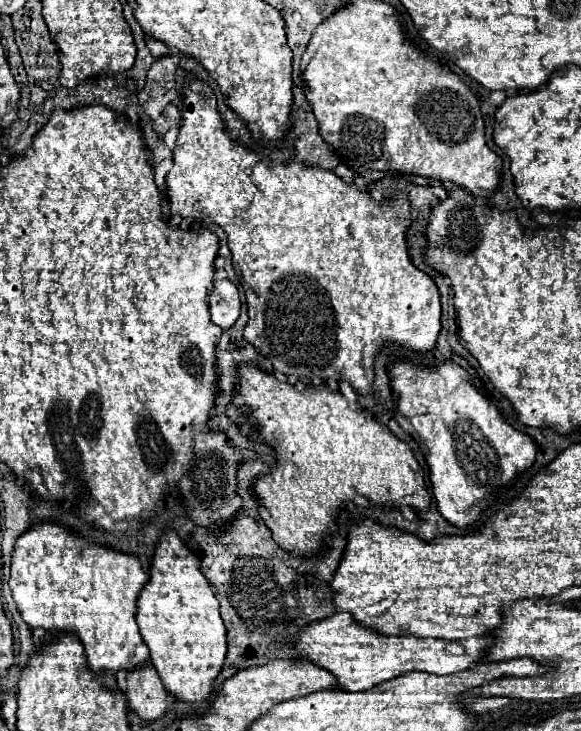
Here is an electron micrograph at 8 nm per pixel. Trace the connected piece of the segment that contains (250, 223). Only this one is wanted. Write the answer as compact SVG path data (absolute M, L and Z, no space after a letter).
M187 77L183 83L185 99L183 99L183 123L177 135L177 143L173 149L173 169L167 175L167 197L169 197L169 207L173 215L179 215L183 219L209 219L211 223L219 225L229 239L229 249L233 255L233 267L239 273L239 281L245 289L247 297L247 307L249 307L249 321L247 327L243 329L243 337L247 343L251 343L259 355L267 357L277 373L283 373L285 377L295 377L291 381L301 381L301 383L327 383L333 379L335 383L347 381L357 393L361 395L373 395L373 383L375 383L375 359L383 351L387 343L395 343L403 349L415 351L415 353L427 353L433 351L437 345L437 335L441 331L441 303L439 303L439 289L435 281L419 271L407 251L407 229L411 225L411 215L409 215L409 201L403 193L397 193L397 199L389 199L383 205L377 205L367 193L359 191L355 185L345 183L331 171L323 171L317 167L305 167L301 163L271 163L267 159L259 159L255 151L245 149L239 141L233 141L225 125L221 121L221 115L217 111L217 99L211 87L199 79Z

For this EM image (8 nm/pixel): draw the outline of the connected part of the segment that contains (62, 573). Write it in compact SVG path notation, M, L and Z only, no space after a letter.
M41 523L33 525L27 533L23 533L17 539L9 587L17 603L17 609L23 621L29 625L29 629L35 631L37 627L41 627L45 631L45 635L41 637L43 645L55 641L61 633L71 633L79 637L79 641L85 647L89 669L97 677L103 677L103 675L117 675L119 671L139 669L143 663L149 661L149 649L139 637L139 627L135 623L137 597L141 595L141 589L145 587L147 581L149 575L141 569L137 557L93 545L91 541L75 537L61 525Z

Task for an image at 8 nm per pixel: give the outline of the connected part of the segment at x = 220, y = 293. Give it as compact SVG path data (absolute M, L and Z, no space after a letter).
M229 279L215 281L215 289L211 291L209 299L209 311L211 311L211 323L219 325L223 331L233 327L241 311L239 291L235 283L231 283Z

